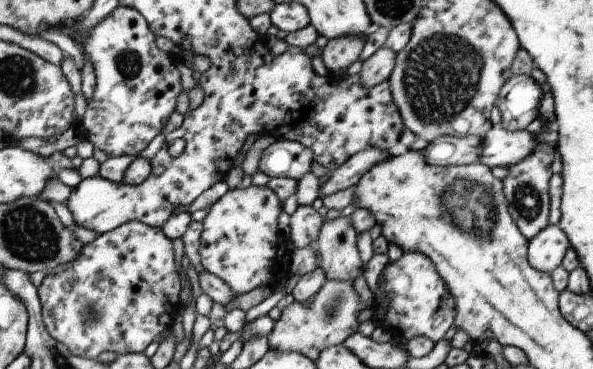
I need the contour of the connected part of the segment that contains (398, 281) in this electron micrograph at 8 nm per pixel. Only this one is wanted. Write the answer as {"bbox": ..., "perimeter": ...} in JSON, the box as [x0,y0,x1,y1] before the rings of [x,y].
{"bbox":[375,252,455,343],"perimeter":[[[402,252],[400,258],[390,263],[384,271],[384,282],[378,286],[379,294],[375,297],[376,305],[384,308],[387,326],[393,327],[400,335],[409,340],[414,336],[424,336],[434,343],[439,343],[442,335],[450,329],[455,318],[454,300],[444,280],[438,275],[434,264],[418,252]]]}

